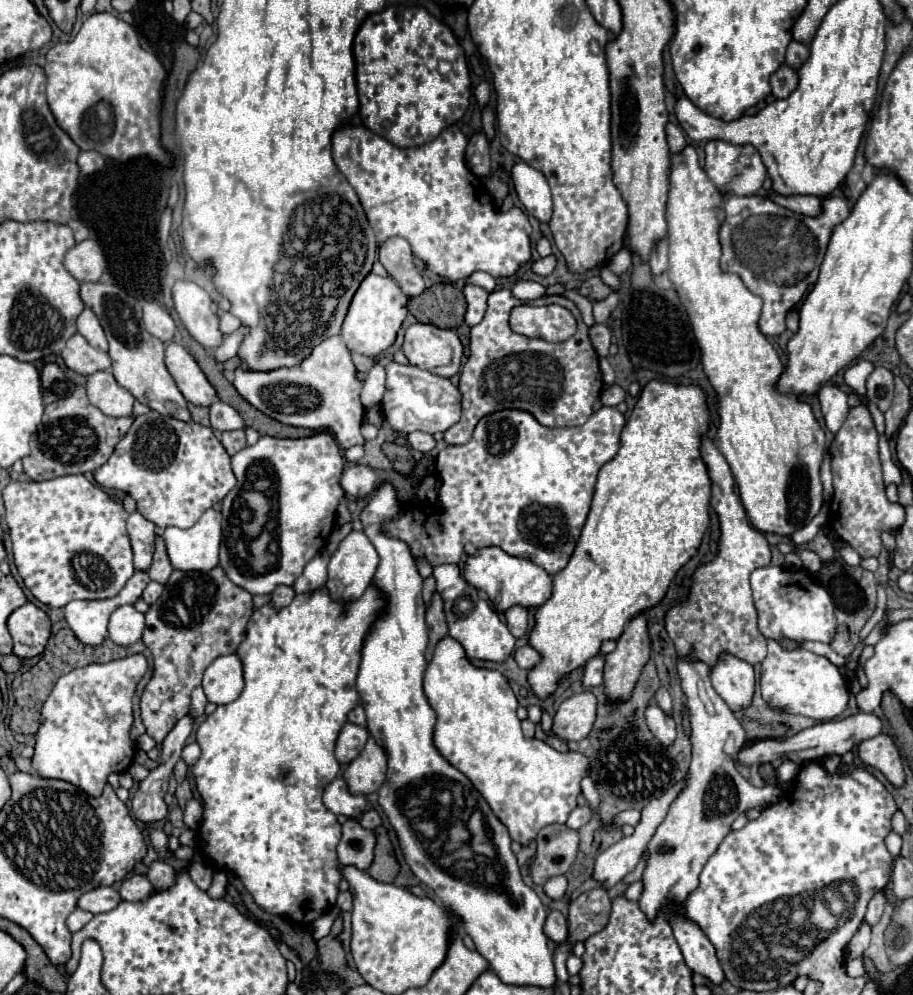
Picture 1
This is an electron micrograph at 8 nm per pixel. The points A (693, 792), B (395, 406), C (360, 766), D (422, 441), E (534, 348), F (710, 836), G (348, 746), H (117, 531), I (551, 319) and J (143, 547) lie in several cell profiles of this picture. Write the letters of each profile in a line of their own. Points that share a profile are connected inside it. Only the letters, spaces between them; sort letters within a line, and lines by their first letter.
A F
B
C
D
E
G
H
I
J

